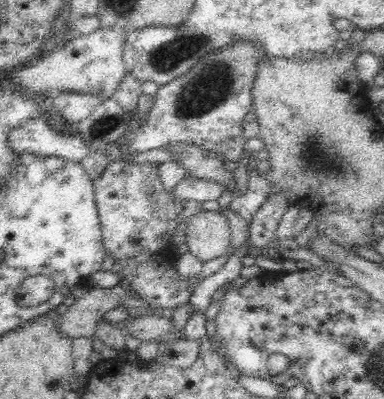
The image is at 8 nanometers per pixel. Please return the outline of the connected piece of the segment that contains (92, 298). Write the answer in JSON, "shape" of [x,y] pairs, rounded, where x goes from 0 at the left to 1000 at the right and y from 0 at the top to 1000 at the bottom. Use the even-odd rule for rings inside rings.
{"shape":[[[318,707],[276,724],[232,719],[229,729],[208,747],[195,747],[193,764],[180,767],[156,792],[146,820],[190,850],[234,845],[245,837],[260,794],[344,742],[341,722],[331,722]]]}

